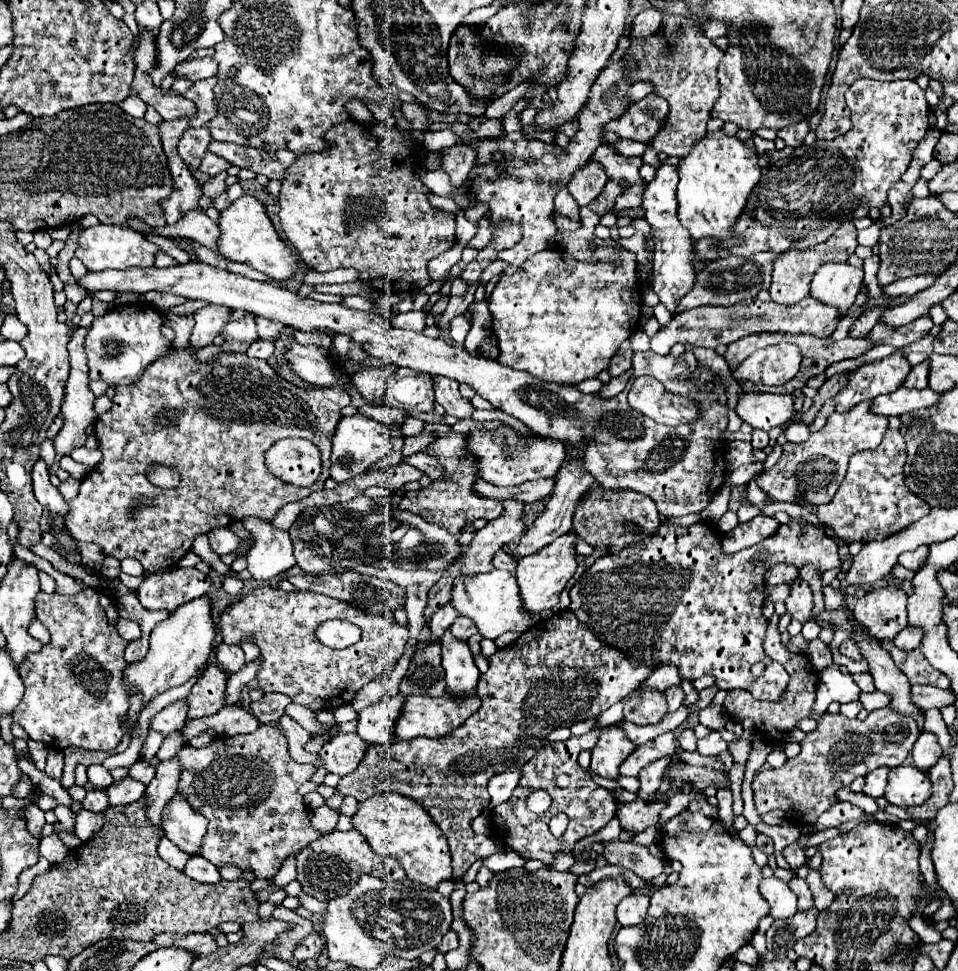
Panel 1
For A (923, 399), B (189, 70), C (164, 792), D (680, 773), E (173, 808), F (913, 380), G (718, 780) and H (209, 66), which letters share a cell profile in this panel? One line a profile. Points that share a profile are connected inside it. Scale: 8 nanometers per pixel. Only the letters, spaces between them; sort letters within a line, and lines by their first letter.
A
B H
C
D G
E
F

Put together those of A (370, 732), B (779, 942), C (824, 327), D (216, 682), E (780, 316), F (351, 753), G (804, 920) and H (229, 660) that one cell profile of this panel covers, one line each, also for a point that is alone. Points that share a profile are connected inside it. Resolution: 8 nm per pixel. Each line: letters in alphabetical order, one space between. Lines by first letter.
A
B G
C E
D
F
H

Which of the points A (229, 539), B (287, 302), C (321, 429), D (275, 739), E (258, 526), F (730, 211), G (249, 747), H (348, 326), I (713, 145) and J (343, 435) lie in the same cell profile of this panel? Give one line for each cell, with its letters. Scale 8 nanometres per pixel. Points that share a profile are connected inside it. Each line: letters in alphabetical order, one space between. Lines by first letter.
A
B H
C
D G
E
F I
J

